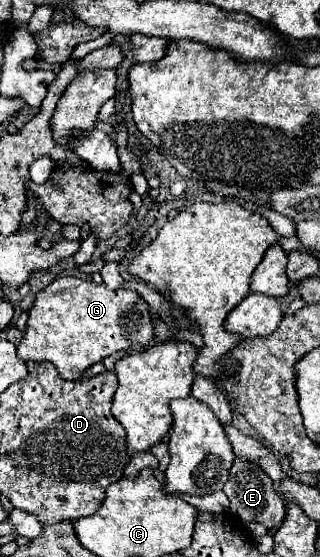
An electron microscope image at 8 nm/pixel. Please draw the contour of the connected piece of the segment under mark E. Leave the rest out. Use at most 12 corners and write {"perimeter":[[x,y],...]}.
{"perimeter":[[236,459],[222,489],[242,523],[278,529],[286,515],[274,481]]}

